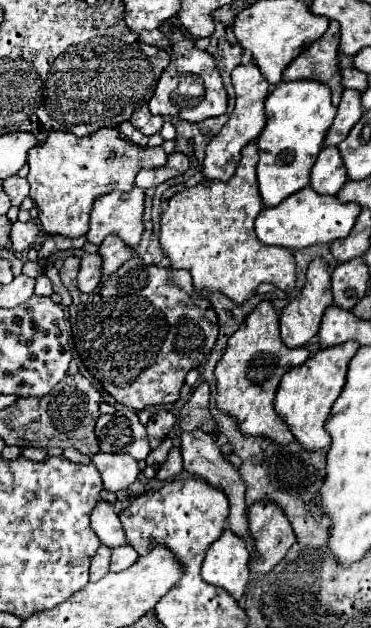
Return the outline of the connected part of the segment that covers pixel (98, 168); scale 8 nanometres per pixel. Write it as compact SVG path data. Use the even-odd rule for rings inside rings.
M102 128L86 138L78 138L72 132L50 132L44 144L34 146L28 152L28 182L30 182L30 198L34 200L38 208L38 220L44 228L46 234L60 234L66 238L80 238L88 232L90 226L90 210L92 204L98 196L108 194L112 190L122 190L128 192L134 186L134 176L138 174L140 168L158 168L166 164L168 154L164 152L162 146L156 148L140 148L126 140L118 128Z

